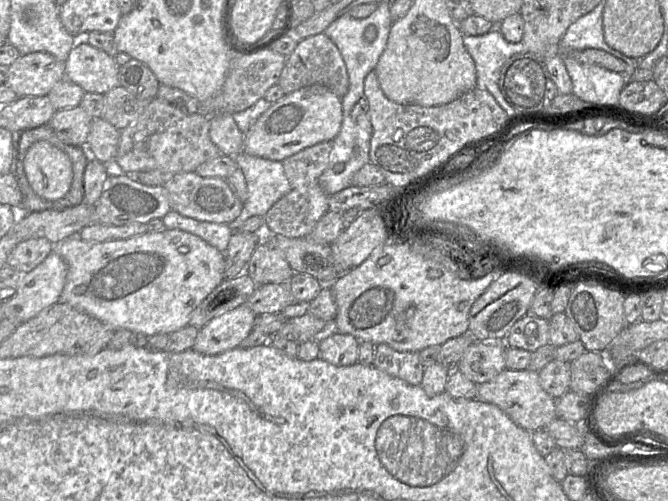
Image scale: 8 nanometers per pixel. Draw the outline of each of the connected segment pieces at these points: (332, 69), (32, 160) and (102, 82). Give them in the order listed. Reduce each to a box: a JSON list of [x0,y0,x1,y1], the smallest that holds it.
[[278,33,349,98],[24,141,73,201],[65,40,120,94]]

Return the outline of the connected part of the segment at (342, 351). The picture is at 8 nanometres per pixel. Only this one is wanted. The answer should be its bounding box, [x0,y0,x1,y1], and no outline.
[319,333,360,366]

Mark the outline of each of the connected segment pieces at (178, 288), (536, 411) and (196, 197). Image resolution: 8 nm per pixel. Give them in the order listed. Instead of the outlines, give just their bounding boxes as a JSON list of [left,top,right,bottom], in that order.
[[56,229,229,336],[477,369,556,432],[163,172,243,225]]

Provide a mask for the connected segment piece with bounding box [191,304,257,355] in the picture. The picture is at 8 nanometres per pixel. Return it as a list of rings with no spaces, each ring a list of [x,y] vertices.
[[[247,304],[214,317],[199,329],[191,349],[205,355],[232,350],[251,333],[256,317],[256,313]]]

